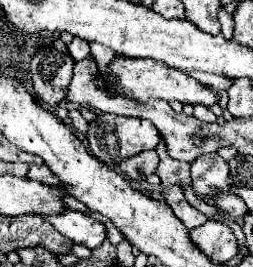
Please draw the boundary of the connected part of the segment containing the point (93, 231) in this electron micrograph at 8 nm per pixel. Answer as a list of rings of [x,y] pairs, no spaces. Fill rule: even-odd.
[[[65,209],[65,211],[55,213],[55,215],[45,215],[45,219],[61,235],[65,235],[73,243],[81,243],[81,245],[85,245],[89,249],[93,249],[93,247],[101,245],[101,241],[105,241],[105,227],[99,221],[87,217],[87,215],[79,213],[79,211]]]

